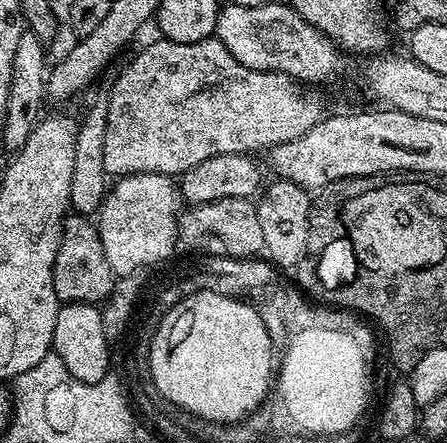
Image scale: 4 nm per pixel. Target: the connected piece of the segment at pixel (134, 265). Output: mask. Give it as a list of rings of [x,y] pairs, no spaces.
[[[141,173],[116,178],[97,212],[97,226],[105,261],[116,277],[142,272],[142,267],[163,263],[179,242],[181,196],[179,184],[172,176]]]

